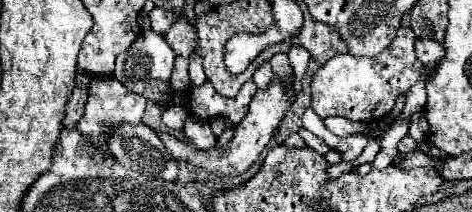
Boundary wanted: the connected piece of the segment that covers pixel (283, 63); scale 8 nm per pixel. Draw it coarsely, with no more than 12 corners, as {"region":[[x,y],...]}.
{"region":[[285,53],[275,54],[270,64],[284,83],[292,81],[293,70]]}

